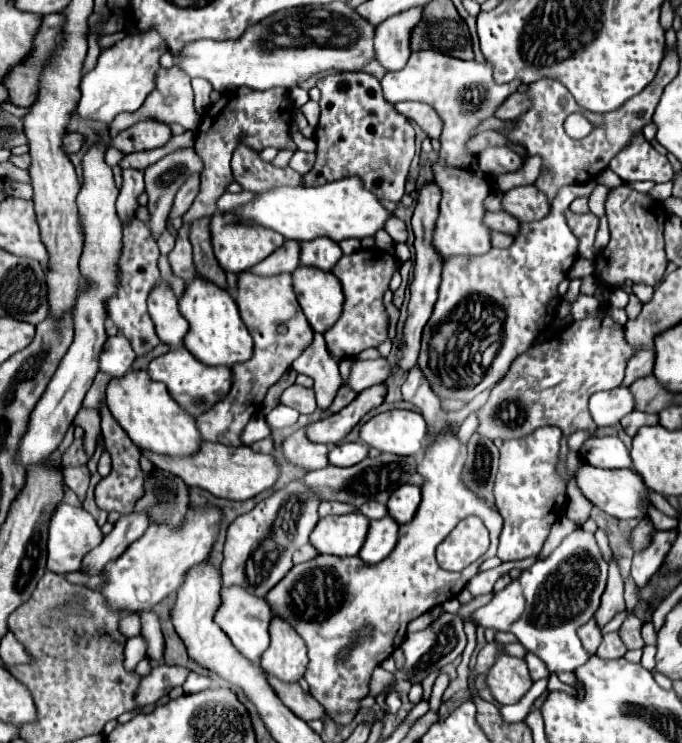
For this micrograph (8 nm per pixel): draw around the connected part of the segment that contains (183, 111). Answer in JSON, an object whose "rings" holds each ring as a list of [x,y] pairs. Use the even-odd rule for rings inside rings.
{"rings":[[[174,64],[170,70],[164,70],[164,68],[158,70],[156,88],[148,94],[148,98],[144,100],[144,104],[136,112],[130,112],[130,114],[122,112],[112,120],[112,124],[108,126],[110,128],[110,138],[116,138],[120,132],[124,132],[126,128],[134,126],[136,122],[142,122],[142,120],[156,120],[156,122],[164,122],[164,124],[174,124],[176,122],[176,124],[184,126],[186,130],[196,130],[198,128],[200,116],[194,110],[194,94],[192,94],[192,86],[190,86],[190,76],[186,72],[182,72],[178,68],[178,64]]]}

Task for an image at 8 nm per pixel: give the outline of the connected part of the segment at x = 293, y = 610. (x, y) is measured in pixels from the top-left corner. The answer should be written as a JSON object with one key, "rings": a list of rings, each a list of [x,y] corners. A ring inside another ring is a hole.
{"rings":[[[444,432],[444,434],[434,436],[432,444],[424,450],[422,462],[418,462],[418,472],[424,476],[420,508],[416,510],[416,516],[408,524],[400,526],[398,544],[396,544],[394,552],[390,552],[390,556],[386,556],[386,560],[370,566],[370,564],[364,564],[358,556],[338,558],[338,556],[320,554],[306,564],[296,564],[266,594],[266,600],[272,606],[272,612],[276,616],[284,618],[288,624],[292,624],[298,630],[298,634],[304,638],[304,642],[308,646],[308,666],[306,666],[304,680],[310,686],[310,694],[324,706],[326,716],[332,718],[336,722],[336,726],[350,724],[352,718],[358,714],[360,700],[368,694],[368,682],[370,682],[372,670],[376,666],[380,666],[396,648],[400,648],[400,644],[406,638],[408,622],[418,618],[420,614],[432,610],[434,606],[440,606],[450,598],[456,598],[460,594],[460,590],[468,584],[468,580],[480,572],[480,564],[486,558],[496,556],[498,536],[502,530],[502,516],[498,514],[498,510],[492,510],[484,500],[476,498],[474,494],[468,492],[466,486],[462,486],[460,474],[462,474],[464,460],[466,460],[466,446],[462,446],[458,442],[456,432]],[[470,514],[478,516],[486,524],[486,528],[490,532],[490,548],[482,558],[478,558],[474,564],[466,566],[464,570],[446,572],[438,566],[434,550],[454,530],[454,526]],[[364,626],[370,626],[372,632],[364,634],[362,632]],[[348,646],[352,646],[348,656],[338,658],[338,654]]]}

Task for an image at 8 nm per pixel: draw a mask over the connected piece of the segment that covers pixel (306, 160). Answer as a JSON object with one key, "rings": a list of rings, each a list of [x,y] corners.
{"rings":[[[298,150],[298,152],[294,152],[294,156],[292,156],[292,160],[290,160],[290,168],[294,168],[294,170],[300,172],[300,174],[306,174],[306,172],[310,172],[310,168],[314,166],[314,160],[316,160],[314,154],[308,154],[308,152]]]}

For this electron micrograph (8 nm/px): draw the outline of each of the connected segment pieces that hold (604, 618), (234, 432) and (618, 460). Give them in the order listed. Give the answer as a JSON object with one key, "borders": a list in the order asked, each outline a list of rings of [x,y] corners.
{"borders":[[[[614,560],[612,566],[610,566],[610,574],[608,574],[608,586],[602,594],[602,604],[596,612],[596,622],[598,626],[602,628],[606,622],[610,622],[614,618],[614,614],[622,612],[626,606],[624,606],[624,584],[622,584],[622,576],[620,576],[620,568],[618,568],[618,562]]],[[[252,272],[238,274],[238,296],[236,304],[240,316],[254,338],[254,354],[242,364],[234,364],[232,390],[220,400],[210,412],[196,418],[198,432],[204,440],[220,442],[226,446],[240,446],[240,434],[250,418],[258,416],[262,400],[272,384],[292,366],[292,362],[312,344],[314,330],[310,328],[292,288],[292,276],[282,272],[276,276],[256,276]]],[[[616,436],[588,438],[580,448],[580,458],[598,468],[632,468],[630,452]]]]}

